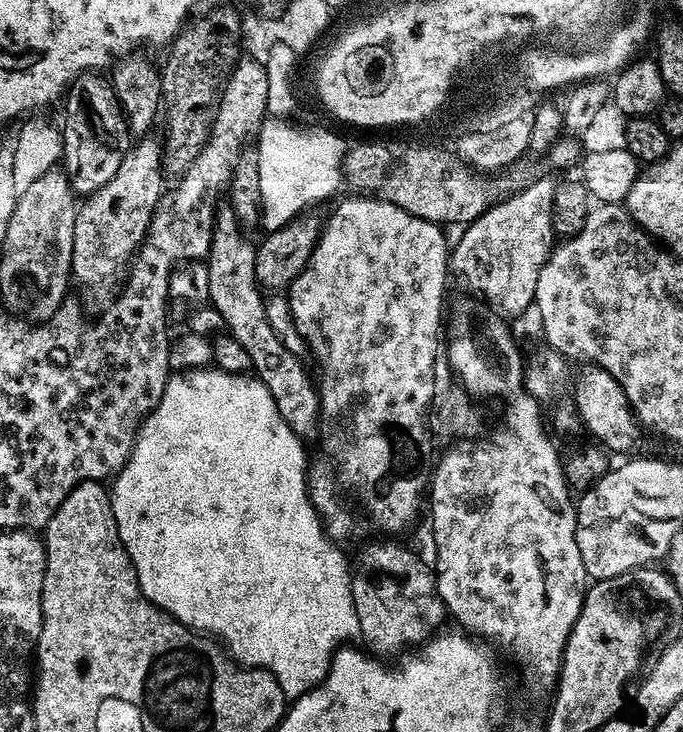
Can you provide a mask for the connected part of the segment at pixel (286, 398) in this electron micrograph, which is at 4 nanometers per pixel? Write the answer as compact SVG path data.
M231 206L216 210L216 221L212 231L212 245L206 257L209 268L209 296L211 307L221 314L224 327L238 342L242 342L246 354L252 359L255 379L270 390L278 414L292 428L292 433L301 438L315 437L320 423L320 394L317 385L308 377L304 360L290 354L286 346L274 334L264 309L265 297L256 283L257 245L247 240L245 229L240 227Z

